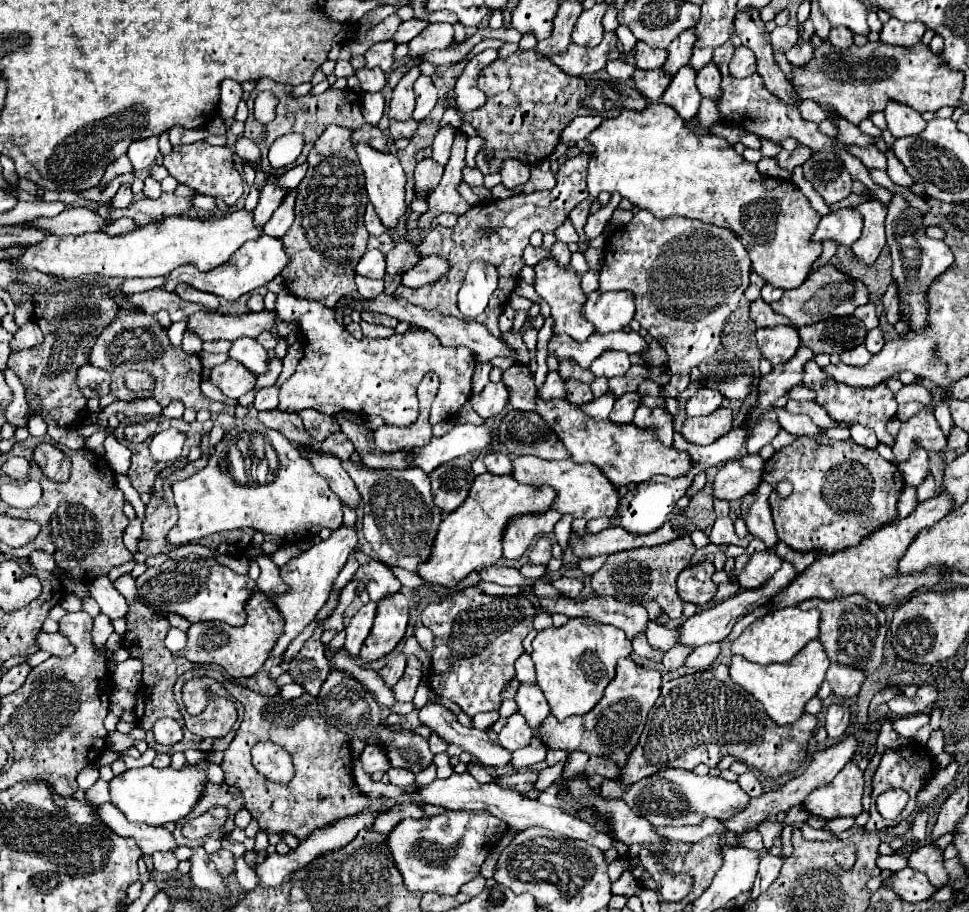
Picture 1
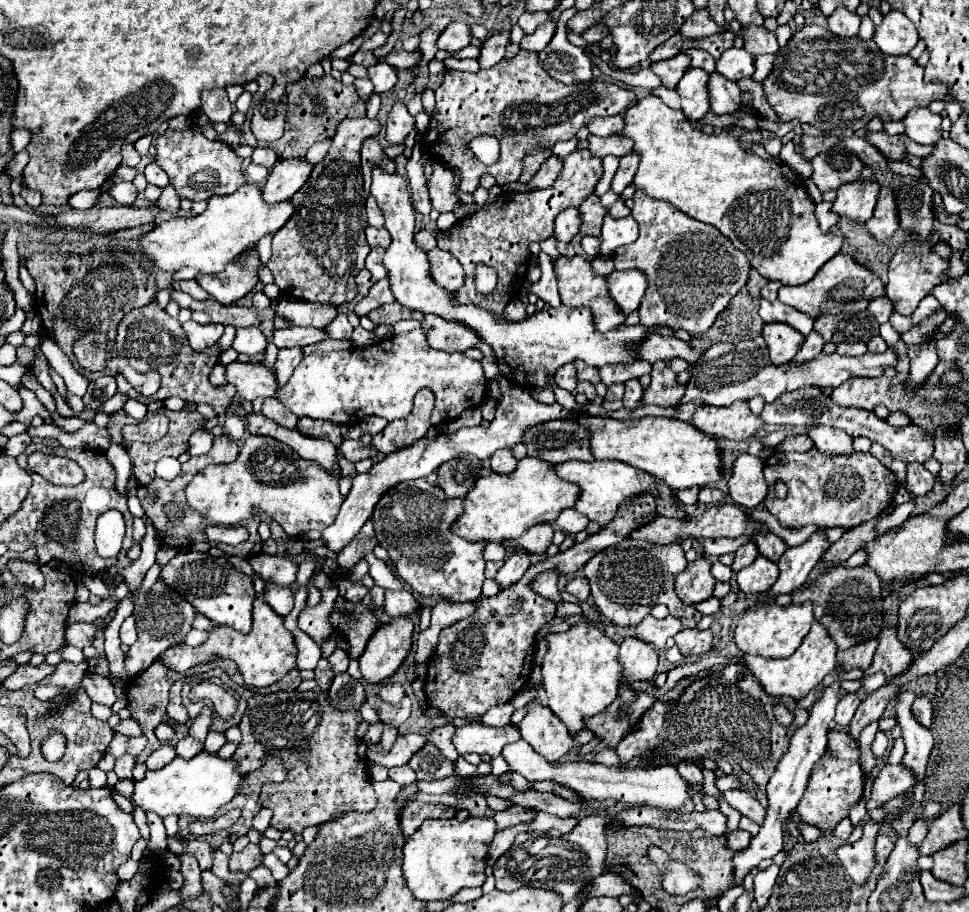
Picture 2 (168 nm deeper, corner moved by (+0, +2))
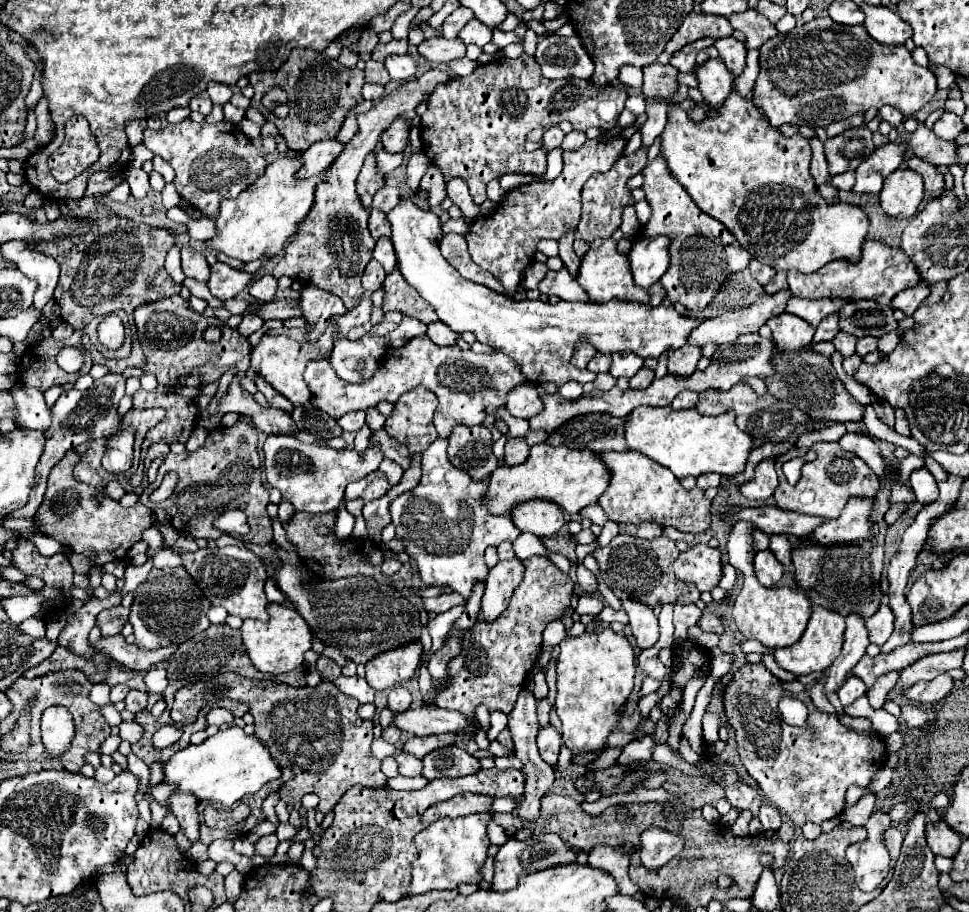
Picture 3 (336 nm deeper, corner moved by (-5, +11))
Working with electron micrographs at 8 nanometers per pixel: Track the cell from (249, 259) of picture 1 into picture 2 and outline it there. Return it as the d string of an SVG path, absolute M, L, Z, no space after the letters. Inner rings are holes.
M252 247L240 261L228 265L224 273L218 275L198 275L198 285L208 291L222 305L230 305L250 293L258 283L258 269L262 267L260 257L256 257L256 247Z

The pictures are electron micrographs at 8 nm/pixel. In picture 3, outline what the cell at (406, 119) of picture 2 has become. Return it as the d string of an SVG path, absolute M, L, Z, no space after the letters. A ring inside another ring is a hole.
M399 118L395 120L383 134L381 134L381 146L391 152L391 154L397 154L397 152L403 152L407 148L407 142L409 142L409 122L405 118Z

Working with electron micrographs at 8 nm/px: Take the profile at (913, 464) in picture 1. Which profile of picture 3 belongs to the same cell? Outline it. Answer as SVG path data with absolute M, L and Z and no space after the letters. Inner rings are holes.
M921 468L921 470L915 470L909 478L909 484L917 496L917 502L921 504L931 504L933 500L937 500L937 482L935 478L931 476L931 472L927 468Z

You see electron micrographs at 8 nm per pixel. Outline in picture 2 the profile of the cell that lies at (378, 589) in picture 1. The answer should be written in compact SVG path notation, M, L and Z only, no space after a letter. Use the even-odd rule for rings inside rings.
M406 589L402 591L386 591L386 613L388 615L410 615L414 613L418 603L414 601L414 595Z

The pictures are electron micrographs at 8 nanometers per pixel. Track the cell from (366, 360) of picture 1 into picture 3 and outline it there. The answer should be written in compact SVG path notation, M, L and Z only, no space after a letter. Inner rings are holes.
M417 336L401 348L391 348L379 362L375 376L365 384L349 384L339 380L329 364L329 358L309 362L303 376L313 394L313 406L337 420L351 410L367 410L371 406L377 406L379 400L395 404L403 392L409 392L411 388L421 384L433 390L439 398L439 408L443 410L443 416L435 416L439 438L447 438L451 434L451 428L455 428L457 424L469 428L485 426L493 430L493 424L497 420L495 414L499 408L505 408L509 390L527 382L521 368L517 368L517 362L513 362L503 352L475 354L471 350L461 350L459 346L437 346L429 336Z

